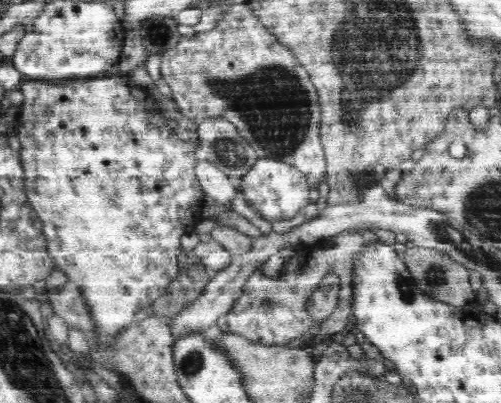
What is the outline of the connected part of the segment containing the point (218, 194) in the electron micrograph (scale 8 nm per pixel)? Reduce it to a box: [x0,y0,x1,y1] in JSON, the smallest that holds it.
[195,160,240,210]

